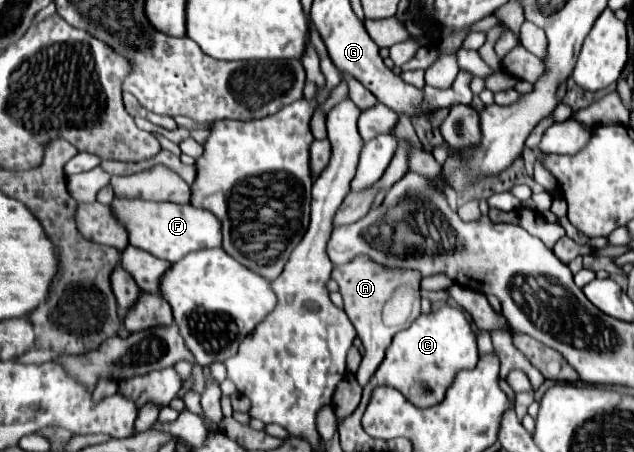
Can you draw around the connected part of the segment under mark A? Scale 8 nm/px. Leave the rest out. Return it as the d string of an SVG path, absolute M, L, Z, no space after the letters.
M360 255L344 265L334 265L332 279L340 287L340 295L344 299L344 311L346 311L350 323L354 325L358 337L362 339L362 345L364 345L364 357L362 357L360 369L356 373L356 379L360 385L366 385L368 379L374 375L374 371L378 369L378 365L382 363L384 351L390 345L392 337L402 329L398 325L384 325L384 319L382 319L384 303L390 299L390 295L394 295L394 291L398 287L410 287L410 291L414 295L418 295L416 305L412 307L412 311L416 311L416 317L418 317L420 315L420 279L422 277L418 271L402 269L402 267L388 267L382 263L374 263L366 255Z

